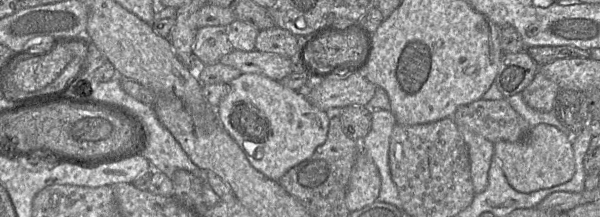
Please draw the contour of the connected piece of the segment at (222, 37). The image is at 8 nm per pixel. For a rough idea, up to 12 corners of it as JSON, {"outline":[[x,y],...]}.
{"outline":[[226,26],[197,30],[193,55],[218,63],[232,50]]}

